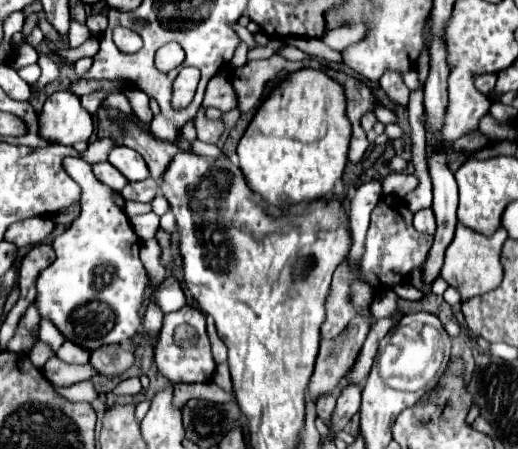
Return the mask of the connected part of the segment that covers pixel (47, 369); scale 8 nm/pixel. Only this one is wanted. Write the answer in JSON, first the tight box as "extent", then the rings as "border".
{"extent":[42,356,98,388],"border":[[[52,356],[42,370],[44,370],[46,378],[48,378],[54,386],[58,386],[58,388],[62,388],[62,386],[72,386],[72,384],[82,382],[82,380],[90,380],[92,376],[98,374],[98,372],[94,370],[94,366],[90,366],[90,364],[84,364],[84,366],[66,364],[66,362],[62,362],[58,356]]]}

